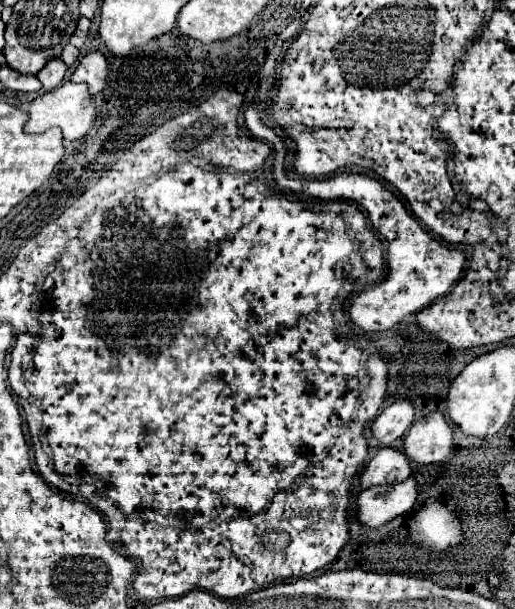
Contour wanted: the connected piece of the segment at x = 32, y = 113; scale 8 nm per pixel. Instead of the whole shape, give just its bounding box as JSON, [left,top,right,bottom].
[25,82,95,144]

